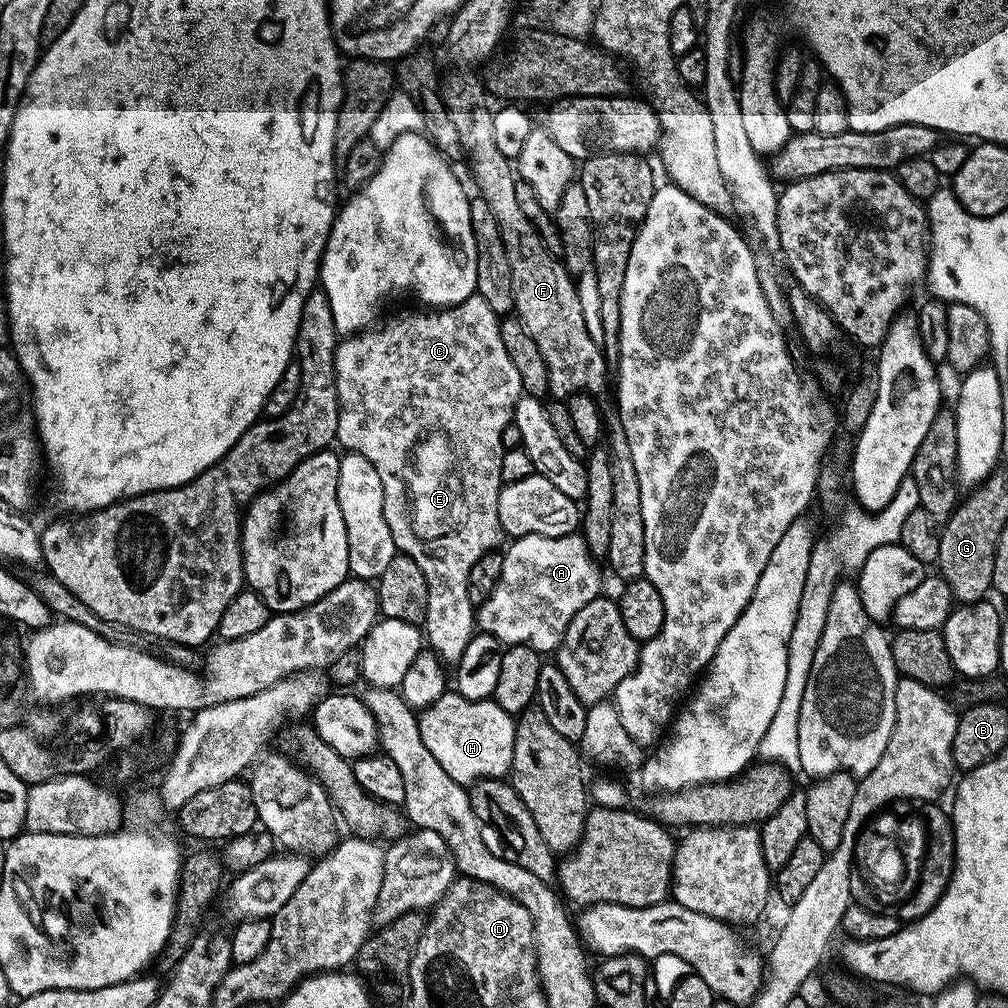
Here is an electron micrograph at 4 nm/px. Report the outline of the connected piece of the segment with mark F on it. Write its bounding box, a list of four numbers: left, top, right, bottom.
[442,70,610,398]

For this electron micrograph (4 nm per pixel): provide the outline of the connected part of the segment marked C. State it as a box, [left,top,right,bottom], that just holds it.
[336,294,522,666]

